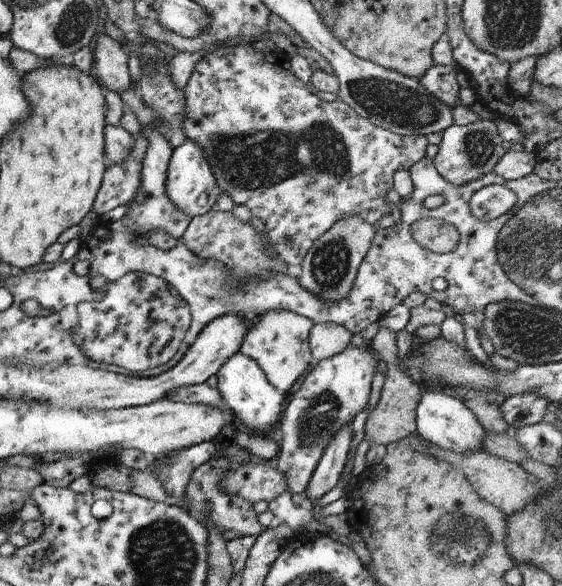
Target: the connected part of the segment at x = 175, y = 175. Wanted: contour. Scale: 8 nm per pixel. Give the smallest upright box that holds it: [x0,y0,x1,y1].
[164,140,222,217]

